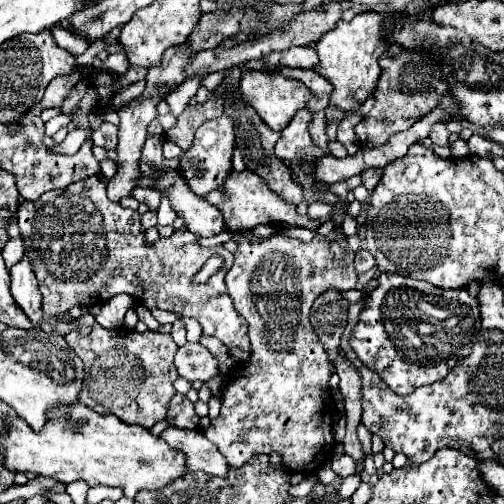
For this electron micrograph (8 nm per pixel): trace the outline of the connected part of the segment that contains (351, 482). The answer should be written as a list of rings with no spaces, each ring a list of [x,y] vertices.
[[[352,474],[352,476],[346,476],[344,478],[344,482],[342,482],[342,486],[338,488],[338,496],[340,498],[350,498],[354,492],[356,492],[356,488],[360,486],[360,476],[358,474]]]

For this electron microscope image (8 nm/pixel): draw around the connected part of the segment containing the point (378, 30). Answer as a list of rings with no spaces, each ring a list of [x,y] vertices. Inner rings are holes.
[[[364,12],[352,18],[350,22],[340,20],[328,34],[320,38],[316,44],[320,66],[316,68],[324,78],[328,78],[334,86],[330,104],[342,110],[358,108],[366,96],[370,96],[376,88],[376,80],[380,76],[378,58],[386,52],[388,46],[388,28],[386,16],[376,12]]]

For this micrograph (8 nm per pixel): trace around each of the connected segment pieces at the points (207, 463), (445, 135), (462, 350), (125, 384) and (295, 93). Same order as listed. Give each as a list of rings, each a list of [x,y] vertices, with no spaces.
[[[168,426],[162,432],[162,438],[174,448],[174,450],[182,450],[186,454],[186,464],[192,472],[202,470],[206,474],[214,474],[214,476],[228,476],[230,466],[226,462],[226,458],[220,454],[220,450],[216,448],[216,444],[212,444],[202,430],[194,428],[194,430],[180,430],[176,426]]]
[[[438,124],[430,130],[430,138],[436,146],[448,146],[448,138],[450,138],[450,132],[446,130],[444,124]]]
[[[388,272],[378,278],[380,286],[364,302],[364,310],[350,336],[350,346],[396,394],[406,396],[424,384],[442,380],[458,360],[468,358],[472,342],[476,342],[482,330],[480,304],[466,288],[442,290],[428,282]]]
[[[94,324],[92,332],[86,336],[82,336],[78,328],[72,330],[72,334],[66,334],[66,342],[76,352],[76,356],[84,360],[84,388],[80,394],[80,402],[84,402],[94,412],[100,412],[100,414],[112,412],[122,422],[138,424],[144,428],[152,428],[156,422],[166,418],[168,402],[176,394],[174,380],[178,378],[176,368],[174,368],[174,354],[178,350],[178,346],[170,334],[150,332],[150,330],[140,334],[140,332],[128,330],[124,326],[108,330],[108,328],[102,328],[100,324]]]
[[[242,70],[240,80],[240,92],[244,100],[248,100],[254,110],[260,114],[260,118],[272,128],[272,130],[284,130],[288,122],[294,118],[294,114],[302,108],[306,108],[310,94],[308,88],[302,82],[296,82],[292,78],[286,78],[280,72],[262,72],[262,70]]]

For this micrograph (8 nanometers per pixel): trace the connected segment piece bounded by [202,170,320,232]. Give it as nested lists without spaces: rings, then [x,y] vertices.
[[[244,170],[244,172],[230,172],[230,176],[224,180],[224,186],[220,190],[212,190],[210,194],[202,197],[206,202],[212,202],[216,208],[224,212],[226,226],[230,230],[246,230],[254,228],[258,224],[288,224],[288,226],[298,226],[298,228],[308,228],[308,230],[318,230],[320,222],[300,216],[298,208],[294,204],[284,202],[278,194],[274,194],[268,184],[254,172]]]

